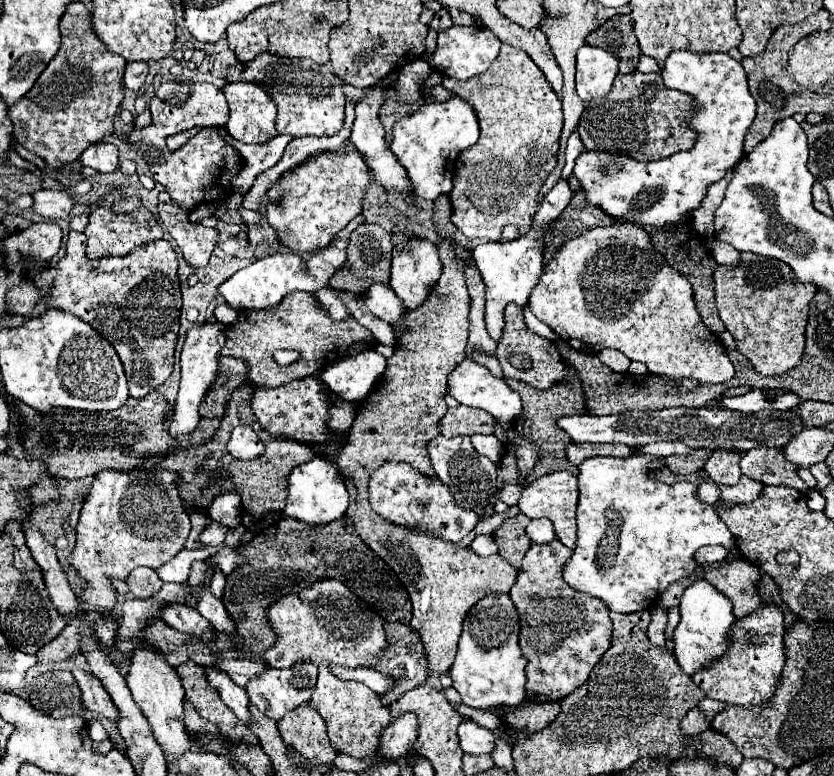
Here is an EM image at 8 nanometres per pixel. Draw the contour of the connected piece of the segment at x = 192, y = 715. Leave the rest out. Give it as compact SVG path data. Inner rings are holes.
M186 701L186 729L194 735L202 735L202 733L218 733L218 727L206 719L202 719L196 709Z

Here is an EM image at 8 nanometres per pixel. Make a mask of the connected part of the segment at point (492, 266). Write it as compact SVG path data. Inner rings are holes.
M532 225L522 237L508 241L508 243L482 243L478 245L474 253L476 267L484 279L486 285L486 329L494 341L500 339L500 331L504 328L504 307L514 301L520 307L524 307L530 299L530 293L538 285L542 273L544 273L544 239L552 225Z

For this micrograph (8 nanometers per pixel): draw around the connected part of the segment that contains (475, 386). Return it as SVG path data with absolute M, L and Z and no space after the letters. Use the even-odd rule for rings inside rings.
M466 359L450 373L450 377L448 377L448 393L450 393L456 401L460 401L462 405L484 409L484 411L492 413L498 421L504 421L504 423L512 421L512 419L518 417L518 413L522 411L522 401L520 401L520 397L504 383L504 379L492 377L492 373L490 373L484 365L466 363Z

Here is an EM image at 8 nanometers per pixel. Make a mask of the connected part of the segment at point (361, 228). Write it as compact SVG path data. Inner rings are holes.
M362 221L348 237L348 253L344 265L330 277L332 289L354 291L356 295L364 295L368 285L372 283L388 283L390 279L390 261L392 261L392 243L388 231L372 221Z

